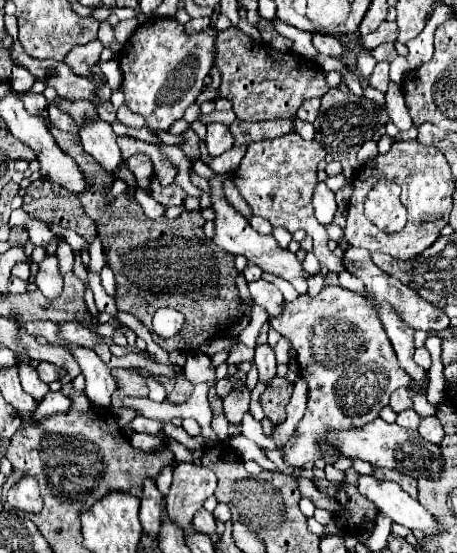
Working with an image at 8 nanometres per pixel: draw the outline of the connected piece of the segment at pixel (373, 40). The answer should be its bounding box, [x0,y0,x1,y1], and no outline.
[348,21,398,49]

